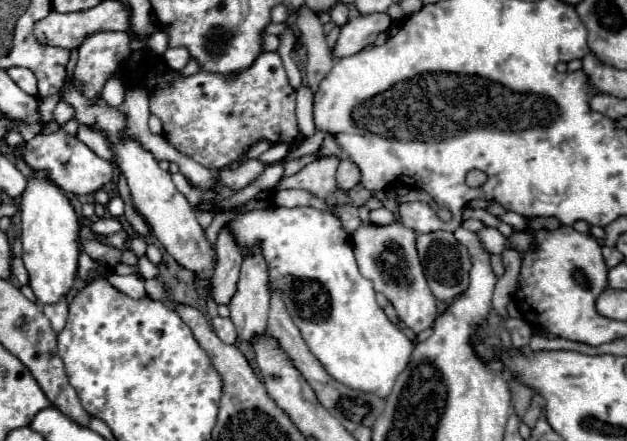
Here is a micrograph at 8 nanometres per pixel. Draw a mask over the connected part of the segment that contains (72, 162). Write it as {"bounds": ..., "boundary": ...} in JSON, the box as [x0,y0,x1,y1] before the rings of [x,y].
{"bounds":[25,129,113,195],"boundary":[[[59,129],[57,133],[51,135],[37,135],[31,139],[25,147],[25,161],[31,169],[45,169],[49,171],[49,179],[59,185],[65,193],[71,195],[91,195],[111,183],[113,179],[113,163],[99,159],[85,143],[81,143],[77,137],[65,133]]]}

